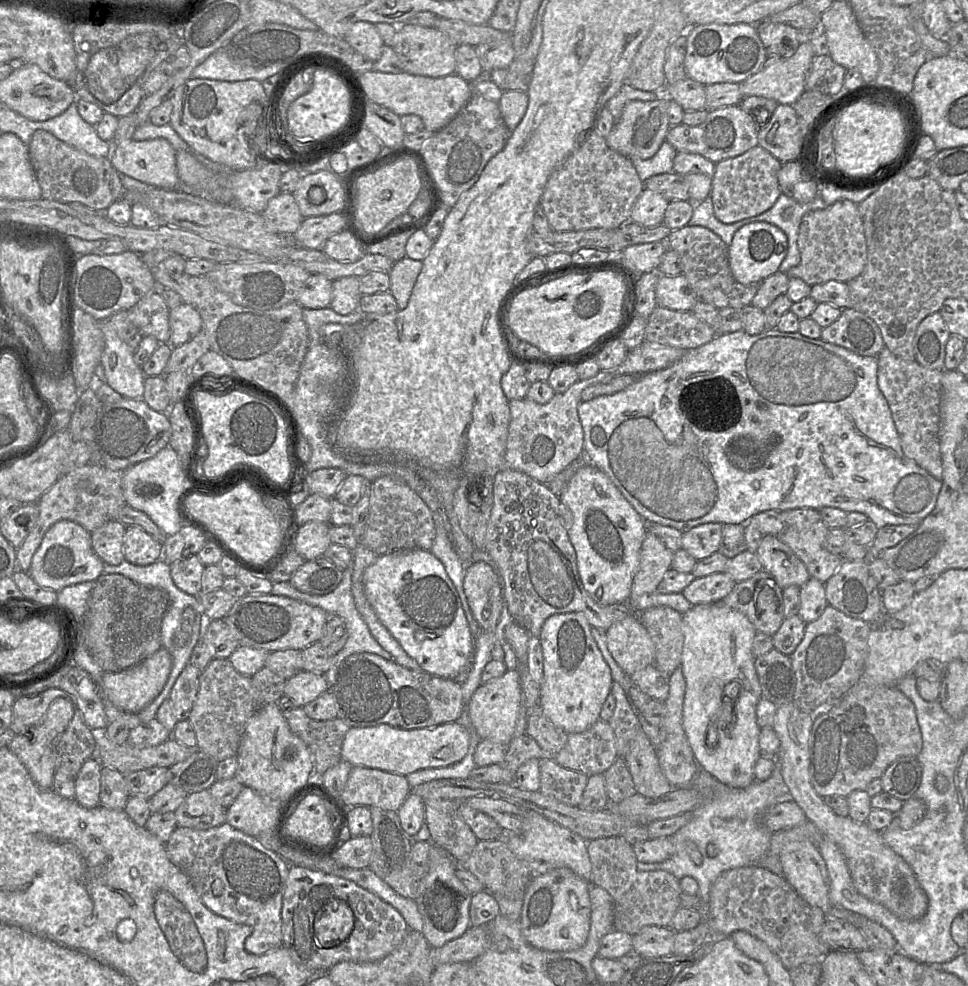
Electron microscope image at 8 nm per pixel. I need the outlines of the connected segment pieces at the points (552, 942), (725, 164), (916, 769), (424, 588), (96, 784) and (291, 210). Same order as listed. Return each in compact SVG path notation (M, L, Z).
M565 867L535 874L526 889L519 918L526 941L535 948L548 951L573 951L583 947L590 929L590 887L590 882Z
M759 145L716 163L710 192L715 217L724 224L733 224L769 210L781 194L777 178L781 166L779 160Z
M901 756L880 777L882 791L905 801L914 796L922 779L922 767L916 757Z
M397 550L379 555L363 575L366 598L379 621L413 658L422 671L431 675L455 679L471 664L474 638L470 631L459 594L442 562L430 550Z
M96 757L89 758L75 777L74 799L83 807L93 808L100 804L101 767Z
M280 191L268 201L261 214L270 230L287 236L292 236L303 220L295 198L290 192Z

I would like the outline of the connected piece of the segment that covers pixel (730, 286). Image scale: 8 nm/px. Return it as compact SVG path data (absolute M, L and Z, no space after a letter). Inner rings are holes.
M687 225L673 230L666 239L668 249L675 251L682 263L682 274L693 287L698 301L704 301L717 309L731 307L743 309L751 305L759 284L743 285L733 277L729 267L728 245L707 228Z

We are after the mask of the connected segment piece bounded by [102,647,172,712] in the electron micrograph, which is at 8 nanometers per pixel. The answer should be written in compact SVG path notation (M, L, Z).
M161 647L154 654L137 665L117 672L105 672L102 676L102 690L112 704L124 712L139 712L149 705L162 691L172 668L172 655Z

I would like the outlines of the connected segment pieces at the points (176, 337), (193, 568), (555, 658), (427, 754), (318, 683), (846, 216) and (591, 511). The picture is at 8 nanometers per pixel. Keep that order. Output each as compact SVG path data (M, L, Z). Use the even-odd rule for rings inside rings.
M182 302L179 306L169 309L170 339L172 347L179 346L202 330L202 318L197 309Z
M191 555L170 564L171 578L183 592L199 596L202 591L204 567L197 555Z
M580 612L553 615L544 622L538 639L543 654L543 681L538 705L543 714L567 734L582 733L600 719L600 712L614 682L611 670L592 636L592 626Z
M457 722L410 730L380 724L349 728L342 743L341 756L353 767L367 767L407 776L418 770L458 763L466 756L469 744L468 730Z
M301 670L286 681L284 694L295 705L304 707L328 690L330 686L324 674Z
M838 200L823 209L806 213L799 225L797 246L800 263L787 275L799 278L809 286L830 280L848 282L860 275L866 265L867 245L858 204L850 200Z
M585 463L577 469L558 497L572 514L568 537L576 553L577 570L583 588L601 605L627 603L639 566L647 523L609 476L591 463Z

